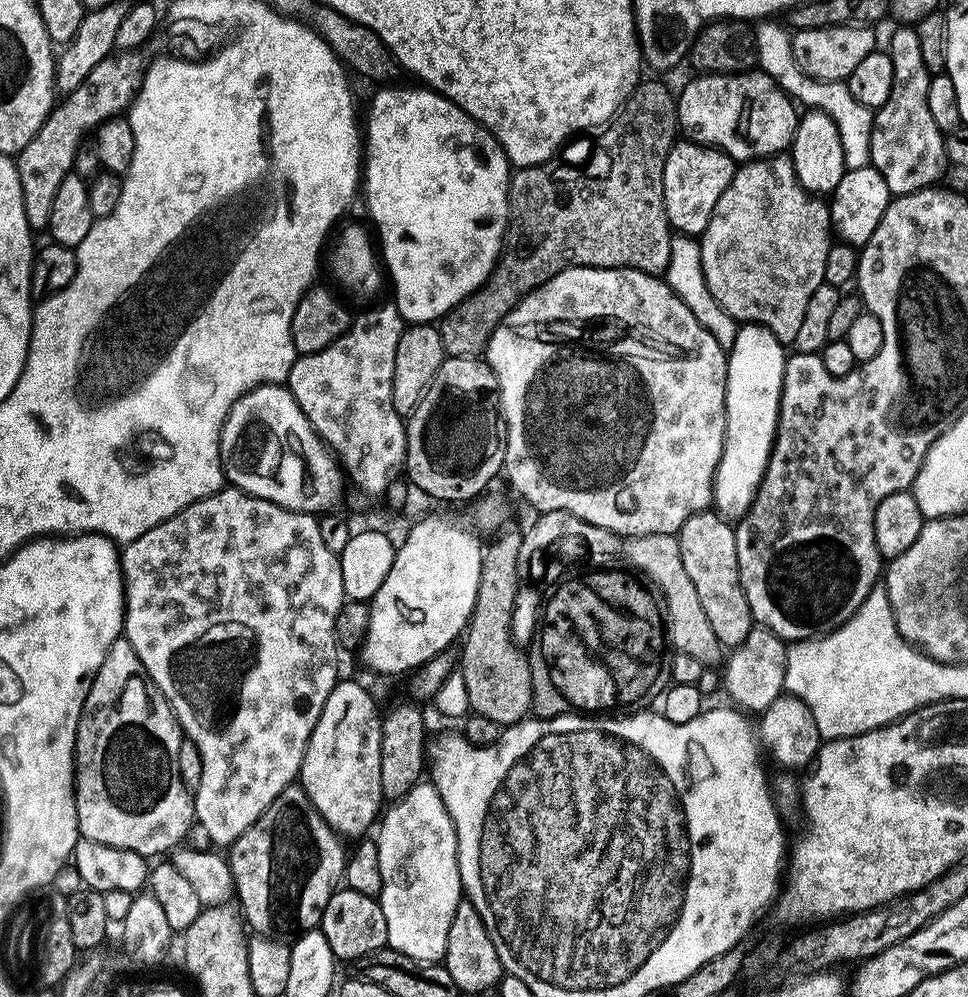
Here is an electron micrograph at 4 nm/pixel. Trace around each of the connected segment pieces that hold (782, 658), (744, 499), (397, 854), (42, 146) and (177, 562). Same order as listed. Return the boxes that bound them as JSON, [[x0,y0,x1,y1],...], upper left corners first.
[[722,626,788,712],[714,323,785,521],[378,782,462,961],[15,54,142,234],[122,486,346,846]]

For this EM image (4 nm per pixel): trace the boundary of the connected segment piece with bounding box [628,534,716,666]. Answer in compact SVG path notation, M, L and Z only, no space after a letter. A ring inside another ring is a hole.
M650 534L635 537L631 544L632 549L628 552L629 562L634 567L641 568L664 591L662 604L666 609L666 632L670 637L671 647L677 652L698 658L698 662L702 662L706 666L714 666L714 642L712 640L716 636L710 636L710 632L708 632L710 626L706 626L706 622L704 622L706 618L702 618L702 608L698 608L697 598L690 600L694 604L688 606L686 590L684 590L684 584L678 574L678 570L684 564L679 539L675 535Z

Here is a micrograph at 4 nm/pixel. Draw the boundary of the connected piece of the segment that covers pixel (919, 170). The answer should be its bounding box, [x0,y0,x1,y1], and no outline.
[870,26,949,197]

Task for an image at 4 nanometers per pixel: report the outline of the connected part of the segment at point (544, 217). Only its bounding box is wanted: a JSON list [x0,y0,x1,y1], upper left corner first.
[438,80,678,357]

